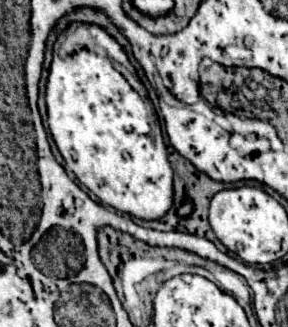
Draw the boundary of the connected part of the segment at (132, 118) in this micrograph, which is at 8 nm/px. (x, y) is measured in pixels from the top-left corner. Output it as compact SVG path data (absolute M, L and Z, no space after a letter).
M86 25L86 27L90 31L90 35L94 37L94 41L100 45L102 55L96 55L90 49L80 47L80 49L76 49L74 55L68 55L66 59L54 57L50 75L48 75L48 87L46 87L50 133L60 149L66 165L72 169L72 173L78 177L78 181L82 185L86 185L102 203L106 203L122 213L144 219L144 221L162 219L174 203L174 199L172 199L174 187L172 187L172 167L166 157L166 145L156 111L136 70L131 62L126 62L128 57L124 53L124 49L98 25Z

